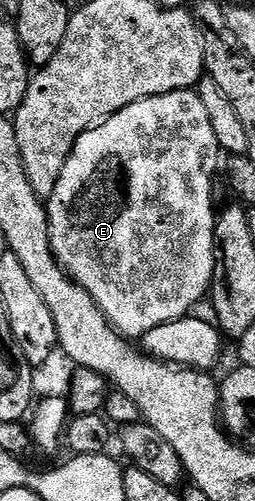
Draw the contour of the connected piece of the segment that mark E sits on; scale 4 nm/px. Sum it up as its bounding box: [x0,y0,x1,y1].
[46,89,221,339]

